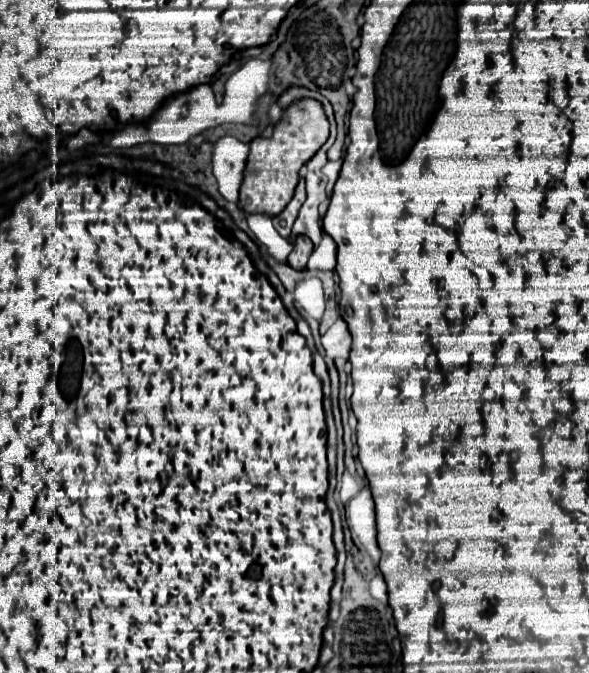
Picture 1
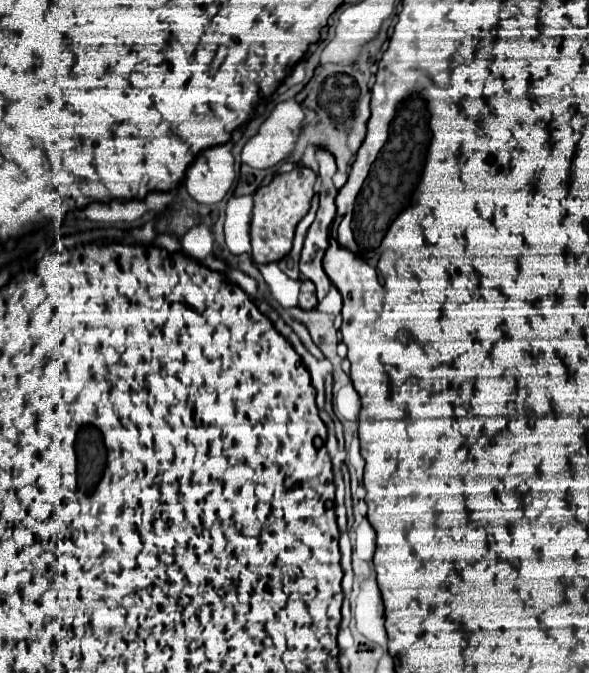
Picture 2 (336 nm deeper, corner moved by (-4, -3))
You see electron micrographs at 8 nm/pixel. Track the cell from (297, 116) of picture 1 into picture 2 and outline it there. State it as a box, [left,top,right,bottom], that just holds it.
[251,164,317,264]

